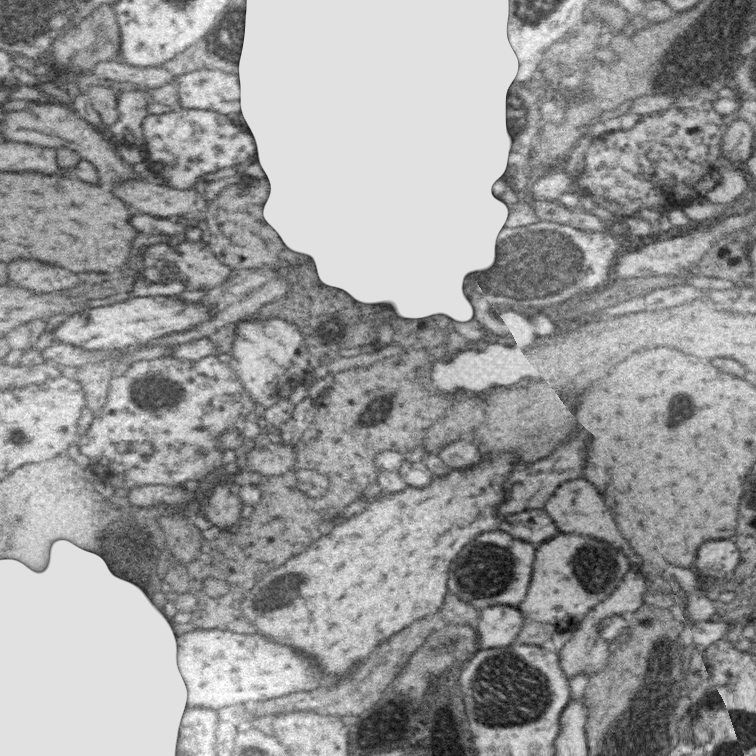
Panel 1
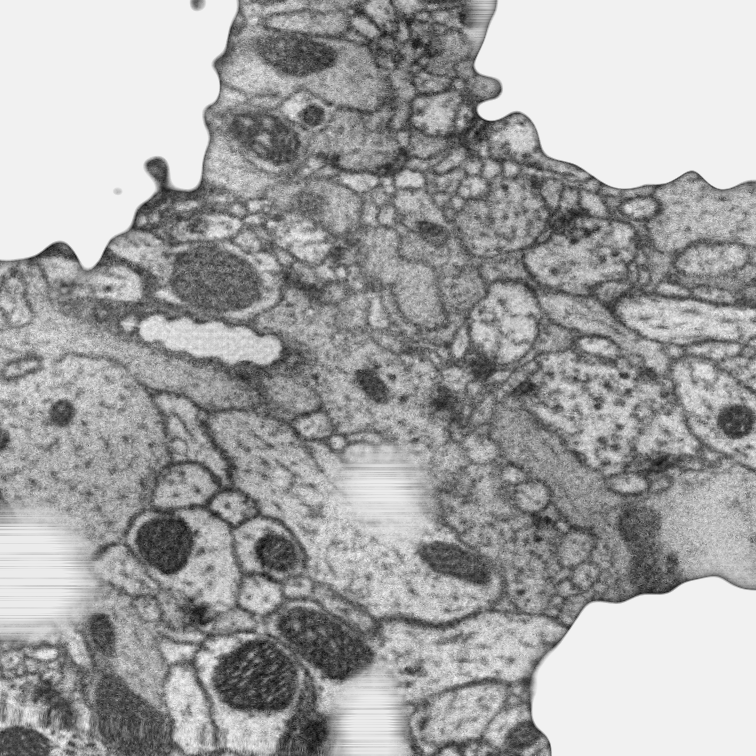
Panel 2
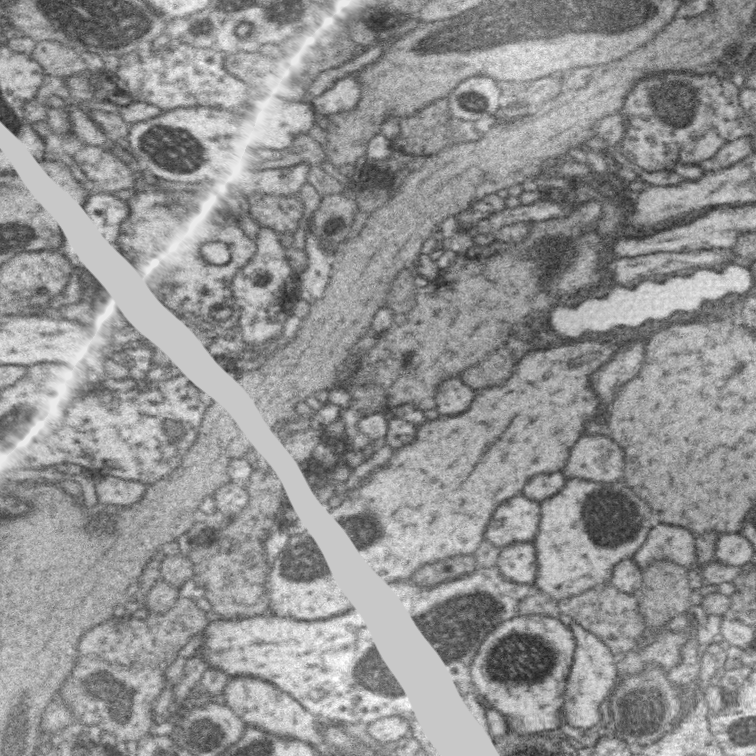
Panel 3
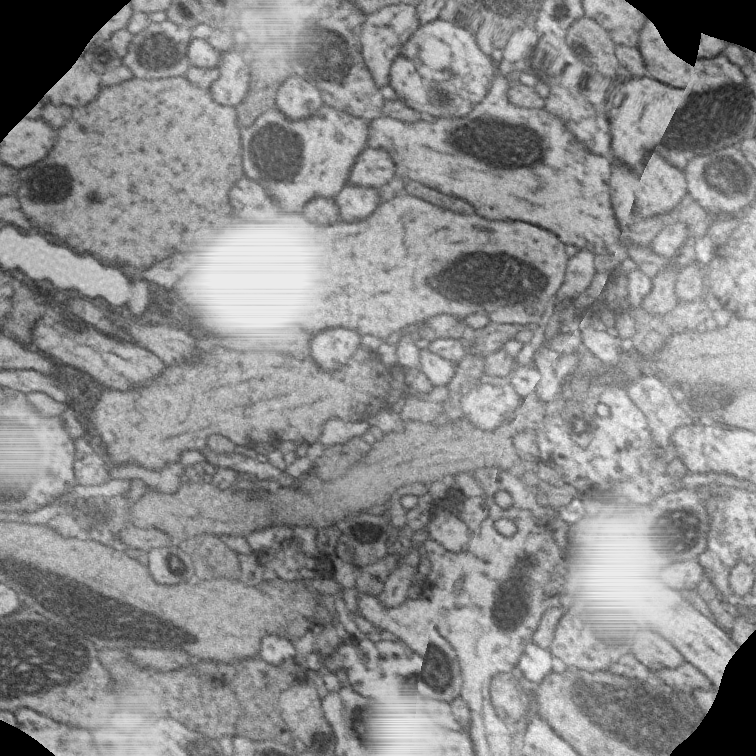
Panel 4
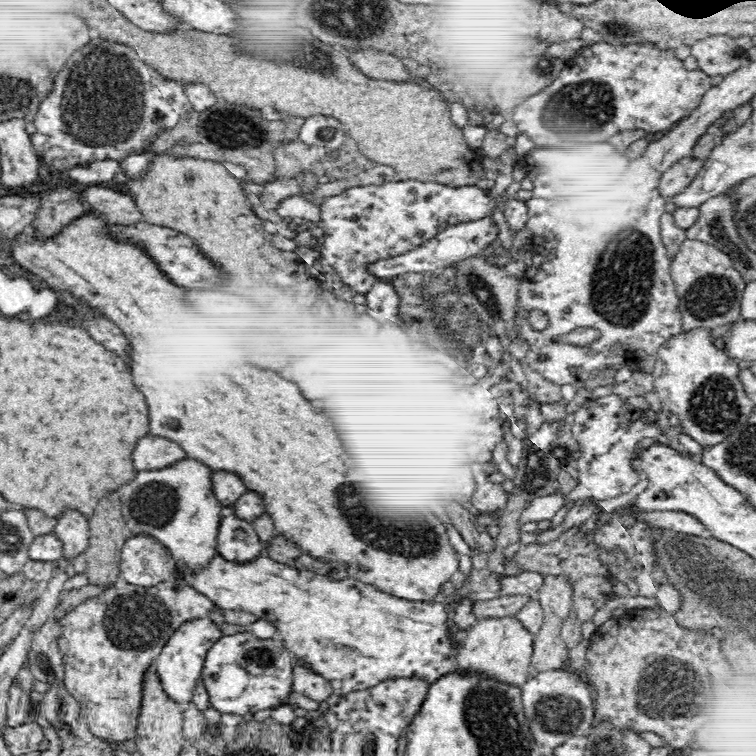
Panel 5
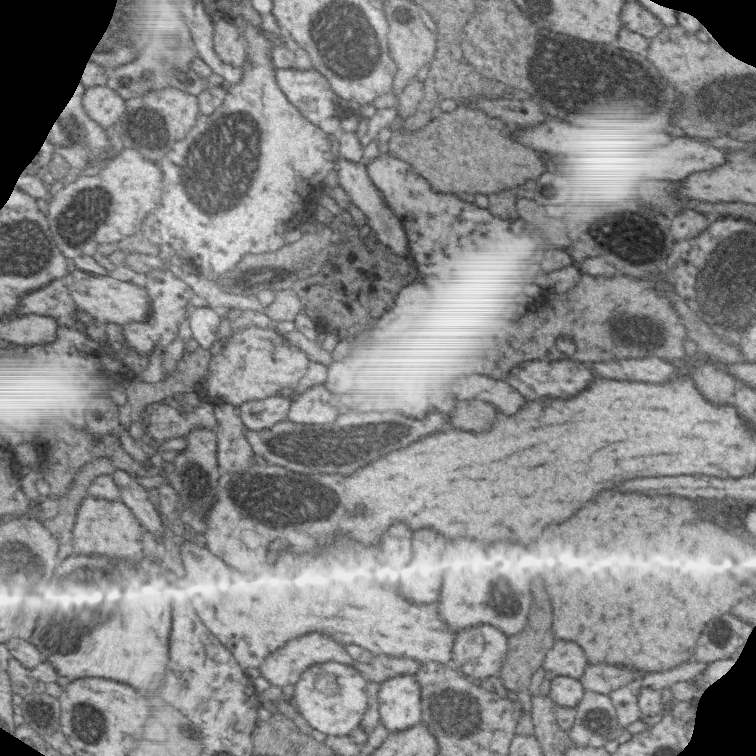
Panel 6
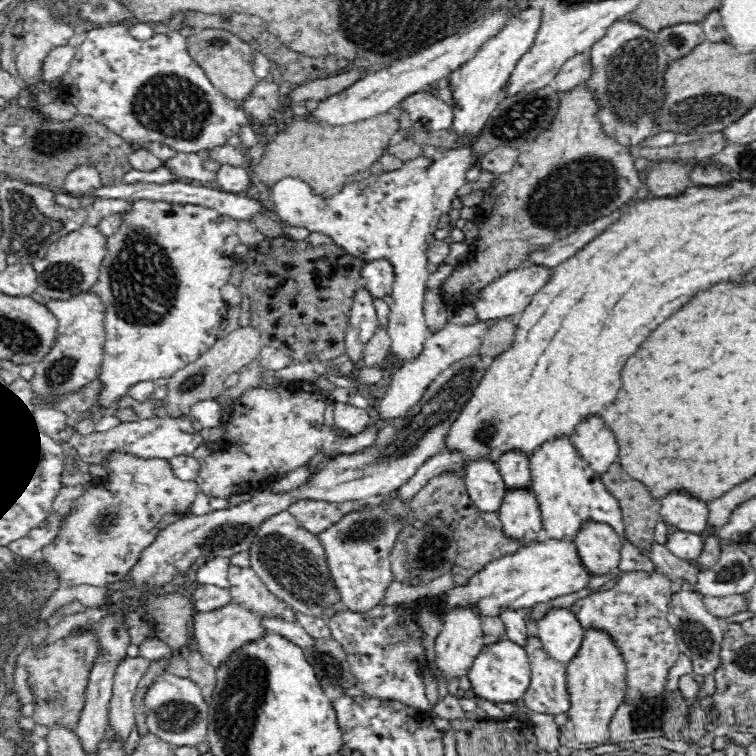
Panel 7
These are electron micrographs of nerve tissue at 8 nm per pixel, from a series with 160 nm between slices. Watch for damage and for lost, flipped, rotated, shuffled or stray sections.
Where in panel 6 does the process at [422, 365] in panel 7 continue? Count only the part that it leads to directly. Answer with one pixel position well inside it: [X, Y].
[624, 319]

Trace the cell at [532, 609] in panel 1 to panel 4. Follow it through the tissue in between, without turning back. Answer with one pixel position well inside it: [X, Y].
[298, 159]

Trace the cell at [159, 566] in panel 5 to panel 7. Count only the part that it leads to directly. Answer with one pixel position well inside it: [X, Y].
[599, 548]

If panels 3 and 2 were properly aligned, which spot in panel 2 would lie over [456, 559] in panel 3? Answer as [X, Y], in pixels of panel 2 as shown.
[319, 577]

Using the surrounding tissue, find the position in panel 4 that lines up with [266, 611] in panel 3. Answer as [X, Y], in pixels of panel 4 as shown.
[585, 262]

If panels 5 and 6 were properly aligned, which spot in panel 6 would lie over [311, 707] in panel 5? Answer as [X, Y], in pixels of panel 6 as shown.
[257, 694]

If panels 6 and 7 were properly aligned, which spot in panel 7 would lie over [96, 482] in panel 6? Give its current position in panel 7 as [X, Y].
[203, 610]

